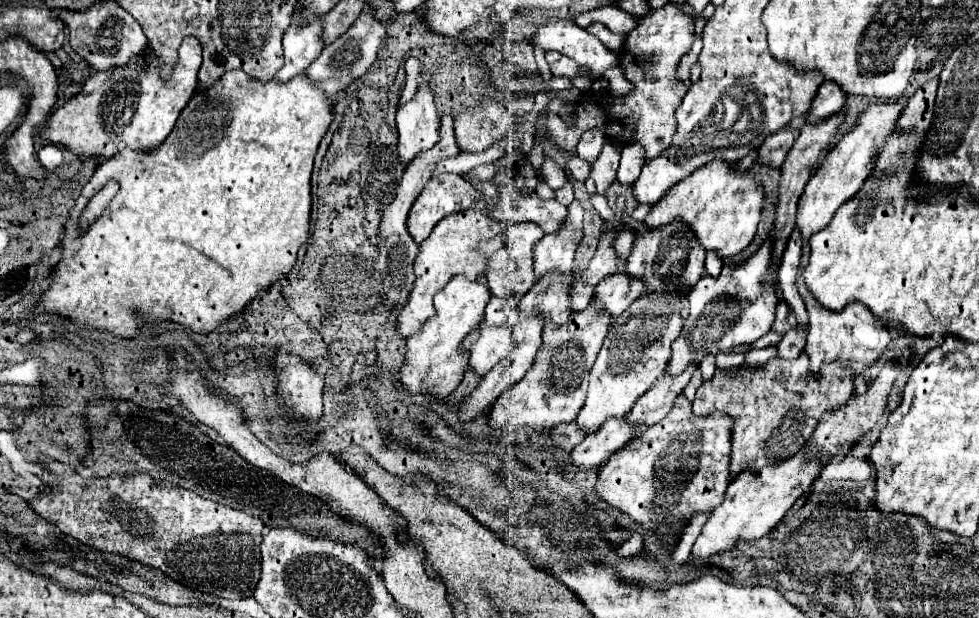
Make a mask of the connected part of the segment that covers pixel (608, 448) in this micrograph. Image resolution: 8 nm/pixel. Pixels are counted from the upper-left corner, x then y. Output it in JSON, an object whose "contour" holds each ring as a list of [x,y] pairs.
{"contour":[[[608,418],[598,432],[584,438],[572,450],[572,462],[580,470],[600,468],[606,464],[608,456],[612,456],[618,448],[622,448],[634,436],[634,424],[628,418]]]}

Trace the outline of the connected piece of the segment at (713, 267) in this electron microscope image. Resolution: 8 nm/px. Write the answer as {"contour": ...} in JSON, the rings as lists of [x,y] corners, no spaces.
{"contour":[[[710,250],[710,252],[706,254],[706,272],[708,272],[710,276],[718,276],[720,270],[722,270],[722,264],[724,264],[724,260],[720,258],[718,252]]]}

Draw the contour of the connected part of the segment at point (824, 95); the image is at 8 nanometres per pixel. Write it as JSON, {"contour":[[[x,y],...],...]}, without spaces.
{"contour":[[[826,80],[818,88],[818,94],[810,106],[808,122],[820,122],[820,120],[840,112],[844,102],[846,102],[846,92],[834,80]]]}

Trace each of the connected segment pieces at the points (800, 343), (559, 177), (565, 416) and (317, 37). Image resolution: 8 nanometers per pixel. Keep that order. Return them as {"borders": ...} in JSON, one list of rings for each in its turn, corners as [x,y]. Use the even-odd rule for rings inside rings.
{"borders":[[[[808,326],[804,330],[798,330],[798,328],[792,328],[784,334],[782,342],[778,344],[778,356],[782,358],[796,358],[796,354],[800,354],[804,350],[804,344],[806,344],[806,334],[808,334]]],[[[548,156],[544,157],[544,164],[541,169],[541,177],[553,190],[561,188],[566,181],[564,171]]],[[[592,298],[588,308],[584,312],[574,312],[568,322],[556,324],[552,320],[546,320],[544,324],[544,334],[542,334],[542,346],[538,348],[538,354],[534,358],[532,368],[524,374],[522,380],[518,380],[514,386],[510,386],[492,406],[490,410],[490,426],[492,428],[502,428],[508,432],[514,432],[522,426],[532,426],[532,428],[554,428],[562,422],[572,422],[576,420],[582,404],[586,402],[586,384],[588,384],[588,374],[590,368],[596,360],[596,354],[602,346],[602,340],[610,328],[612,316],[608,312],[598,312],[598,298]]],[[[296,4],[292,12],[292,22],[288,30],[284,32],[282,44],[284,44],[284,66],[278,70],[276,80],[288,82],[290,78],[302,74],[322,52],[322,18],[314,22],[302,22],[302,16],[298,16],[302,8]]]]}

